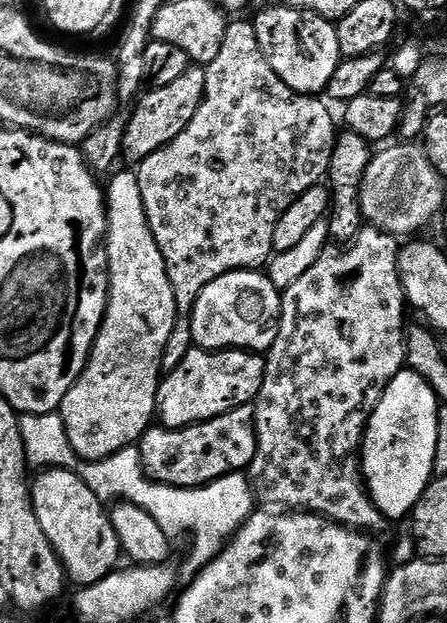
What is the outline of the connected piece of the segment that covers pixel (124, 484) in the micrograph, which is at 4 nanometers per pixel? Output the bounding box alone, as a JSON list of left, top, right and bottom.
[18,412,254,583]

